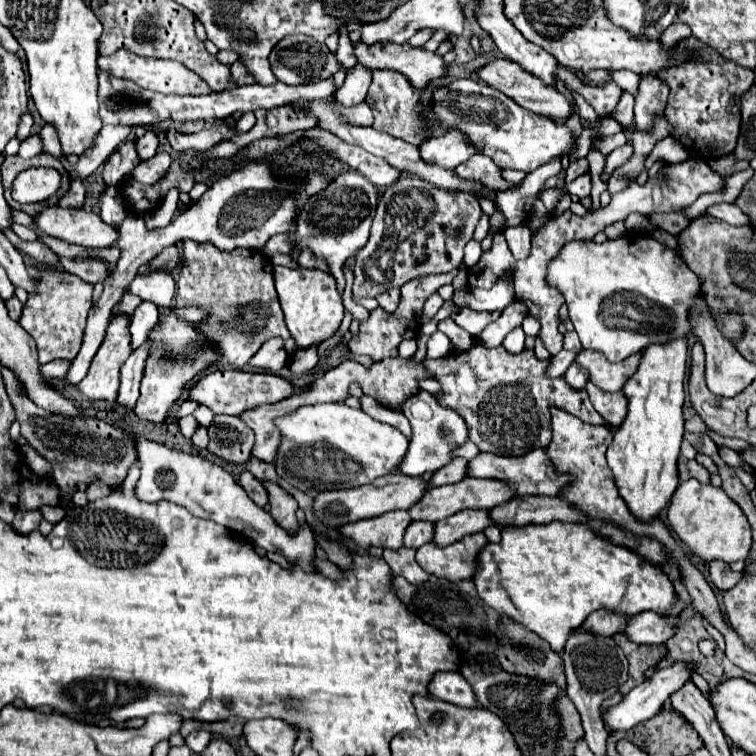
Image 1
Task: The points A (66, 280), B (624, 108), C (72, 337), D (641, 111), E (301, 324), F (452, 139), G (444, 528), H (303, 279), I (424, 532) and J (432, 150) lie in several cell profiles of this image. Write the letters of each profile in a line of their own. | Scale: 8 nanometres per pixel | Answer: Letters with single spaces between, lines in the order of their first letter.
A C
B
D
E H
F J
G
I

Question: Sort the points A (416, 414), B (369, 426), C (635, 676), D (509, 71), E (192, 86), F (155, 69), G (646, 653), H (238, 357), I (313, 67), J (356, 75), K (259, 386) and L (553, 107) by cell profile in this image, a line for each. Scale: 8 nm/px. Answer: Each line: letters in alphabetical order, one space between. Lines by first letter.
A
B
C G
D L
E F
H
I
J
K

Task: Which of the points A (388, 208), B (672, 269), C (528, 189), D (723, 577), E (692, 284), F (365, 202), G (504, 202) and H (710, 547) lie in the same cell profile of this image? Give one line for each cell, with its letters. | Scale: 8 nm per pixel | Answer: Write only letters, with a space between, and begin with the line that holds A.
A
B E
C G
D
F
H

